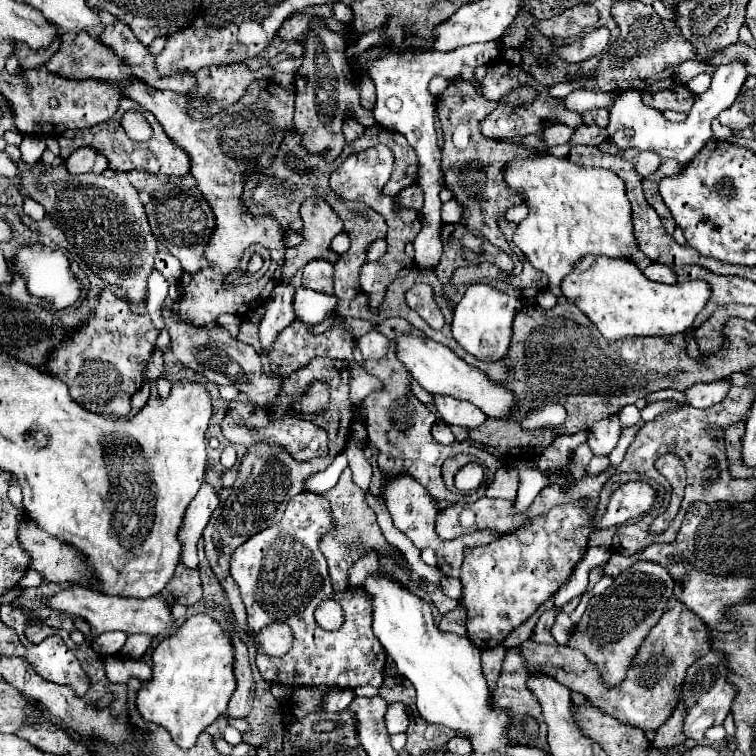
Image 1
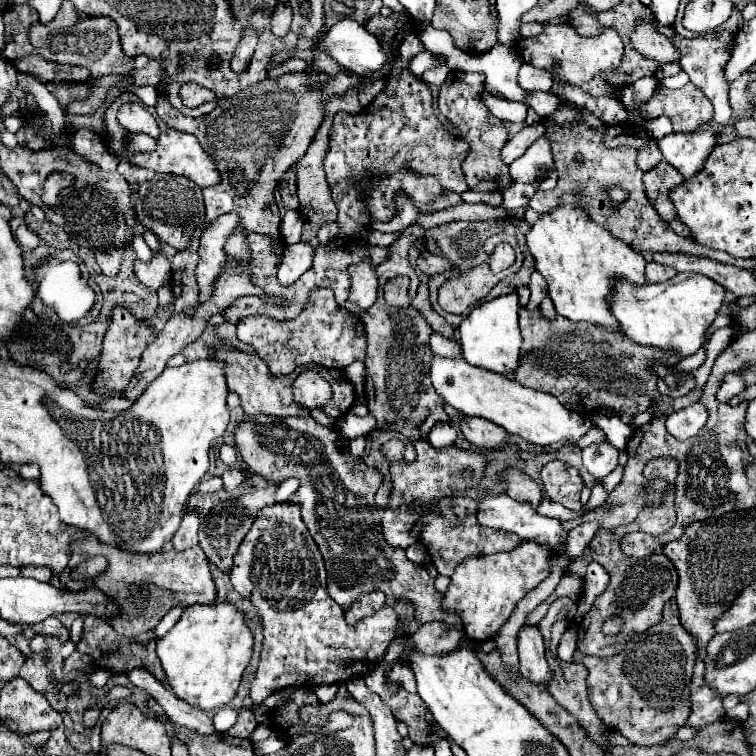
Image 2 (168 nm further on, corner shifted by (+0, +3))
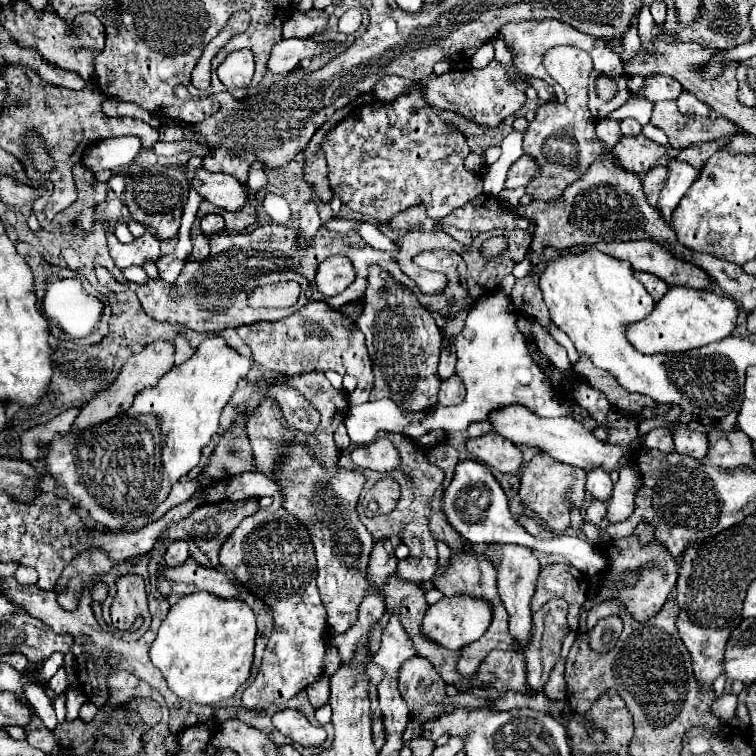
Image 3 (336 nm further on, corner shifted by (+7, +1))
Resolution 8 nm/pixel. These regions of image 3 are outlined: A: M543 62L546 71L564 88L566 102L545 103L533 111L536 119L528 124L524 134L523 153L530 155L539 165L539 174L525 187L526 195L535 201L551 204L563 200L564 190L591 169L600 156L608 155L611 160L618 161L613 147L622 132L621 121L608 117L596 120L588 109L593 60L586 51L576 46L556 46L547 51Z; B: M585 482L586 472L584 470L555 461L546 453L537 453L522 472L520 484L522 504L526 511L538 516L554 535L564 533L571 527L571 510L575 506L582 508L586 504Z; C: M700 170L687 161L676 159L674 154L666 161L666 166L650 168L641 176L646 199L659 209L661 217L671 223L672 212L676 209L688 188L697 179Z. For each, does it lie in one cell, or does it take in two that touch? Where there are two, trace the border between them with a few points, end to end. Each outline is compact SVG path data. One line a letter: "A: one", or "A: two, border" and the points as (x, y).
A: two, border (597, 120), (594, 126), (595, 134), (605, 145), (612, 148)
B: one
C: two, border (665, 166), (667, 178), (657, 201), (658, 208)

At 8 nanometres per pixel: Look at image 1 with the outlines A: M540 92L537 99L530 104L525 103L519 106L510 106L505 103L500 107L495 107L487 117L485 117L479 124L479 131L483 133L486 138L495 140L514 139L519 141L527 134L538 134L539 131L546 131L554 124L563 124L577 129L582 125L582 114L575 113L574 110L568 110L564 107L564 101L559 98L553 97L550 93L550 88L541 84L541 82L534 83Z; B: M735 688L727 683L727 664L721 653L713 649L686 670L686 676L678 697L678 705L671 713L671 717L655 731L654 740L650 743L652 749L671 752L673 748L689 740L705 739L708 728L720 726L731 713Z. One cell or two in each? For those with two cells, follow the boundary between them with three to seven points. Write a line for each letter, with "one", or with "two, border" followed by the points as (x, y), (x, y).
A: one
B: two, border (678, 705), (683, 708), (681, 730), (686, 737)

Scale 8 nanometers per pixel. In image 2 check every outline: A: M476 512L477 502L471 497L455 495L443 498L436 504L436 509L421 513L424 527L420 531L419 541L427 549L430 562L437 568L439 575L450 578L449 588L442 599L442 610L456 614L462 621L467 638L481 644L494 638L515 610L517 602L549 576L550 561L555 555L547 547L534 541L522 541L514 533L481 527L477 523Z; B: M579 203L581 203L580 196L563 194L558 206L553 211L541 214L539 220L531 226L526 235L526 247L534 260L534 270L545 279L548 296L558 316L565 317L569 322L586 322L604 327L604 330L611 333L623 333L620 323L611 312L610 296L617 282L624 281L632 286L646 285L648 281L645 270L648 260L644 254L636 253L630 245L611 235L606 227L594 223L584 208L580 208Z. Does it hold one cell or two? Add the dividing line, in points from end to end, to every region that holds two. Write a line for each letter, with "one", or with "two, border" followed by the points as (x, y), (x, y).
A: two, border (522, 541), (513, 550), (465, 558), (454, 569), (450, 578)
B: one

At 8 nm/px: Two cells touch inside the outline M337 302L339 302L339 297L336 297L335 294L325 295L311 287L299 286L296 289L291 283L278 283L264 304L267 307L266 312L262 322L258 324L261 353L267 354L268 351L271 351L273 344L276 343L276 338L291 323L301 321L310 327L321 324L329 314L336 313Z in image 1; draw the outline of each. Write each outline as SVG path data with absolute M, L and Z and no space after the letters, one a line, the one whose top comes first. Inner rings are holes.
M278 283L267 298L264 304L267 307L266 312L262 322L258 324L261 353L271 351L283 329L297 322L293 307L295 290L291 283Z
M299 286L294 292L294 313L297 321L314 327L331 313L336 313L339 297L322 294L311 287Z

